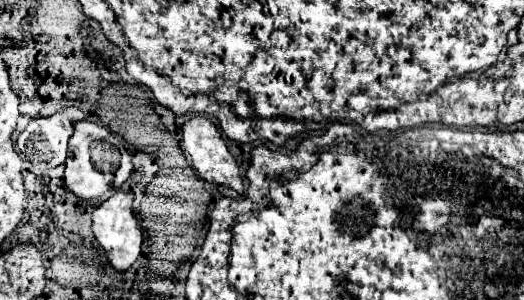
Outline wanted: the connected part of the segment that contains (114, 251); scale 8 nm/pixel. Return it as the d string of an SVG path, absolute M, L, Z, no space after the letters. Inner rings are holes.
M117 191L115 195L111 195L107 201L103 201L95 209L95 213L93 213L93 233L95 233L97 243L107 253L107 259L109 259L109 263L115 271L127 271L135 263L135 259L141 255L143 233L141 233L141 229L135 221L135 215L133 215L133 199L123 191Z

